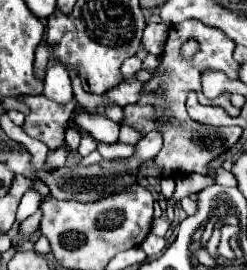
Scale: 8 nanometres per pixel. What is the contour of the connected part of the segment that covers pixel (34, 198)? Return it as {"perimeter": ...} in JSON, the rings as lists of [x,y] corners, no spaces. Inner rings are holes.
{"perimeter":[[[29,188],[29,192],[23,196],[23,200],[21,200],[21,204],[19,204],[17,220],[23,222],[25,218],[29,218],[29,216],[39,208],[39,202],[41,202],[39,192],[35,192],[35,188]]]}

